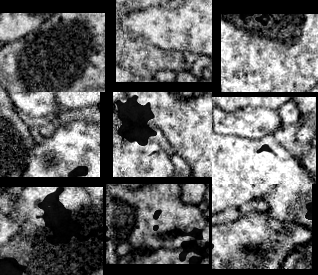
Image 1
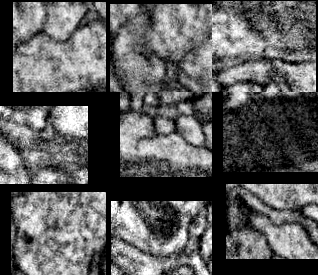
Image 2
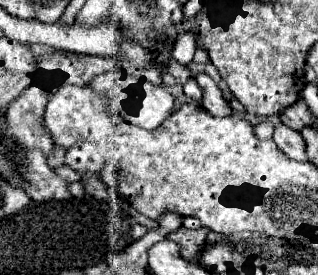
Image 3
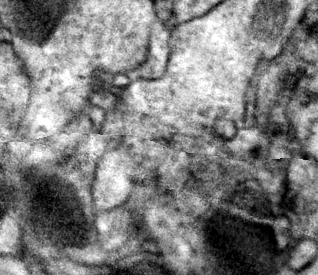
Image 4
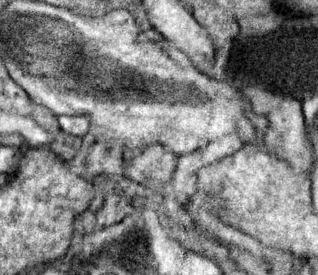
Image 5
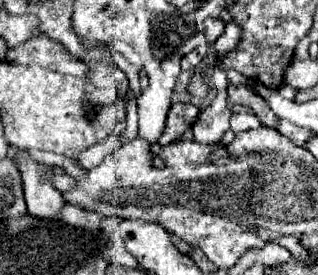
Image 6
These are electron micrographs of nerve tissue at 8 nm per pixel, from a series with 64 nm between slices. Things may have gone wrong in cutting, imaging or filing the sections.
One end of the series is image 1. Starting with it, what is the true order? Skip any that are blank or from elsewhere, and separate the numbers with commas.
1, 4, 3, 2, 5, 6

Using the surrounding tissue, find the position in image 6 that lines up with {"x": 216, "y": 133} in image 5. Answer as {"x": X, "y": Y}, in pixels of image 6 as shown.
{"x": 106, "y": 165}

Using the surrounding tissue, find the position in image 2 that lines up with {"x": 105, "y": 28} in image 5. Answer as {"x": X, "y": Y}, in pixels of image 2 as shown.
{"x": 232, "y": 51}

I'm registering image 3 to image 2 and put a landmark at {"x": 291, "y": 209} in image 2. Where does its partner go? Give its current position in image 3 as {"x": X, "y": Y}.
{"x": 171, "y": 225}

